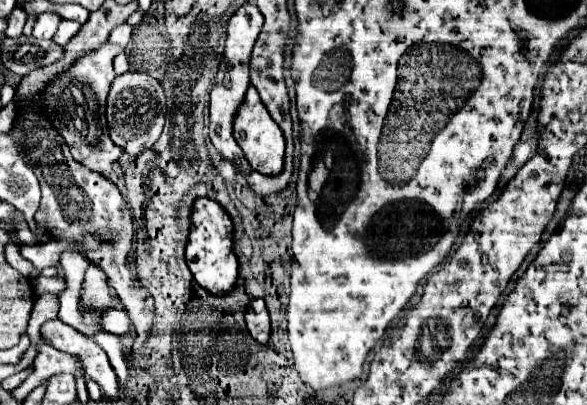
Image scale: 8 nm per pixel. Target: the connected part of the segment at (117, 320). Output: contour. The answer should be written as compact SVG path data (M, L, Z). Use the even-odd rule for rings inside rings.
M111 308L111 310L105 310L103 314L105 314L105 318L103 316L99 318L101 330L105 330L109 334L117 334L117 336L123 336L123 334L129 332L131 320L129 320L129 316L127 316L127 312L123 308L121 310Z

